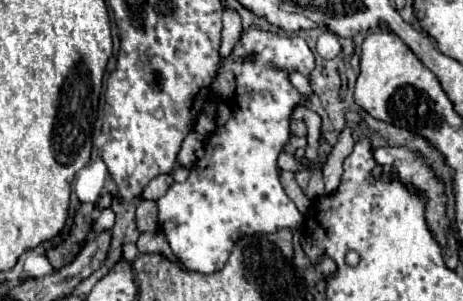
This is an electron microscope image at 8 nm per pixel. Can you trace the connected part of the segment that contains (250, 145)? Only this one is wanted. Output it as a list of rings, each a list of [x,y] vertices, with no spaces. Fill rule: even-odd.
[[[248,30],[238,40],[230,58],[224,60],[218,76],[212,82],[212,98],[218,104],[216,116],[216,130],[206,138],[204,150],[206,156],[198,160],[186,182],[174,182],[168,192],[156,202],[158,204],[158,224],[162,234],[170,242],[172,252],[176,258],[194,272],[212,274],[222,270],[228,254],[232,252],[236,240],[246,234],[264,232],[272,234],[278,228],[300,228],[304,216],[298,212],[294,202],[282,190],[278,180],[278,164],[276,158],[282,152],[282,146],[290,138],[290,114],[294,106],[302,102],[302,94],[288,82],[288,72],[298,70],[308,76],[314,68],[314,54],[310,52],[308,44],[300,36],[276,36],[262,30]],[[254,52],[254,62],[240,62],[246,54]]]

